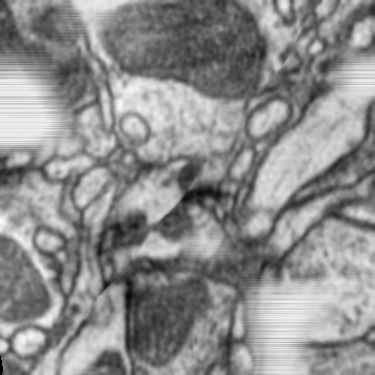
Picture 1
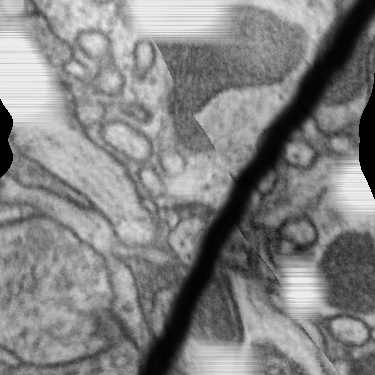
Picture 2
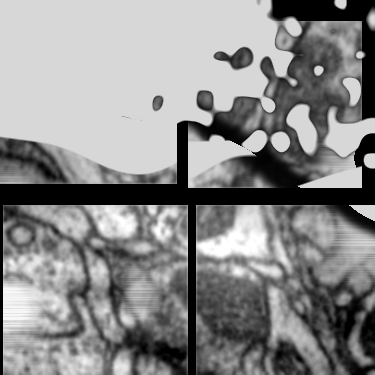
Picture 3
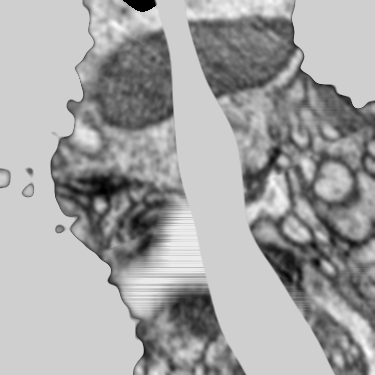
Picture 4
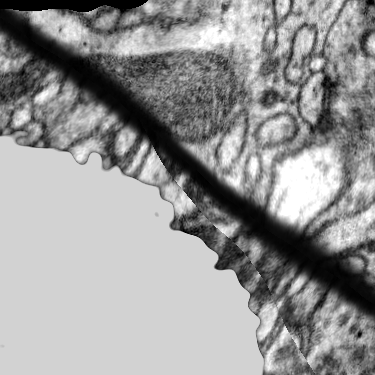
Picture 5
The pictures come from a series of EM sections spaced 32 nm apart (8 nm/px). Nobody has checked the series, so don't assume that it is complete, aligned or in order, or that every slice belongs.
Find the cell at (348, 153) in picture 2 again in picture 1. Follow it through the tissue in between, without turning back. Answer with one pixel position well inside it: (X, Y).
(16, 160)

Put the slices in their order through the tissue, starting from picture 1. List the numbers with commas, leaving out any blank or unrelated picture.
1, 2, 3, 5, 4

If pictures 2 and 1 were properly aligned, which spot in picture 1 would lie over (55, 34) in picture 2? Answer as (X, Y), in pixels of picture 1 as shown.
(331, 11)

